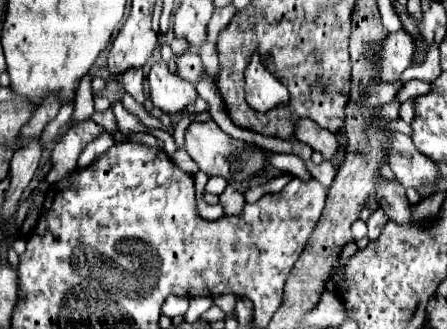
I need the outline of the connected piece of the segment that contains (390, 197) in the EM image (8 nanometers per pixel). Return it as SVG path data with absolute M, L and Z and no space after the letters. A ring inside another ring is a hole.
M380 182L378 186L378 202L380 208L386 212L390 220L402 226L410 226L412 222L412 208L406 198L406 190L396 182Z

